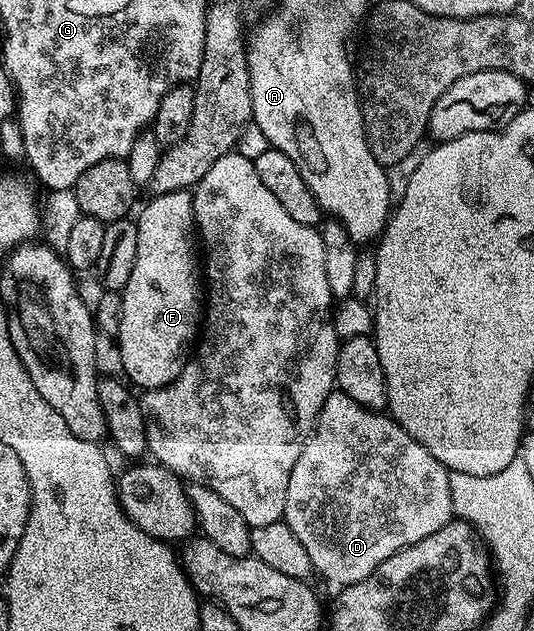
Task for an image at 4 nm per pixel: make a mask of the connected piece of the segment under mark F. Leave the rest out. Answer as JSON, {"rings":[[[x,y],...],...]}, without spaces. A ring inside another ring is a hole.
{"rings":[[[184,189],[168,192],[167,194],[156,194],[149,200],[151,202],[139,212],[138,218],[136,217],[136,225],[138,227],[136,232],[136,262],[132,264],[132,274],[128,276],[128,284],[120,291],[120,313],[118,316],[118,333],[116,335],[120,360],[123,361],[122,373],[126,378],[130,377],[139,386],[139,391],[142,392],[167,386],[180,374],[188,357],[188,347],[195,341],[196,335],[200,330],[200,323],[204,318],[204,282],[200,277],[199,259],[198,262],[194,259],[194,250],[196,254],[196,227],[194,225],[194,200],[191,191]]]}

